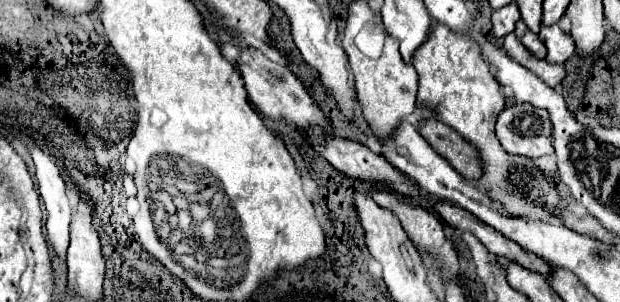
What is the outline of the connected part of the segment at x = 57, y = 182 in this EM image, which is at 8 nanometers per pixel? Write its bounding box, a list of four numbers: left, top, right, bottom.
[31,148,71,264]

